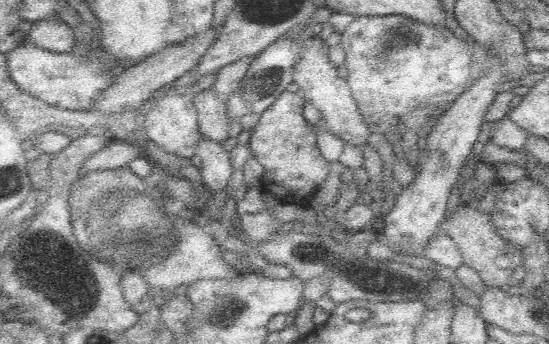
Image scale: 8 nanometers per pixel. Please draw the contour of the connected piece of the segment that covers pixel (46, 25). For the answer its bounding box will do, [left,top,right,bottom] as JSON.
[28,16,75,52]

